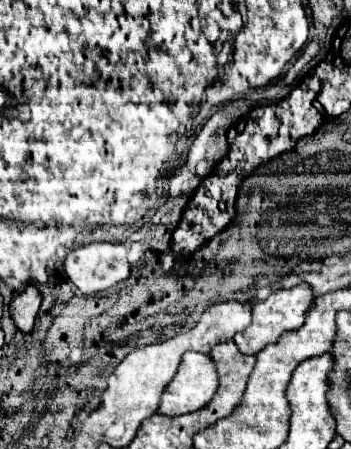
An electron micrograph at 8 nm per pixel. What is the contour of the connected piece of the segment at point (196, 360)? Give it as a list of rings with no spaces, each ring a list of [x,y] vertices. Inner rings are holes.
[[[188,352],[188,356],[184,356],[184,364],[180,364],[180,372],[176,372],[174,380],[164,390],[158,414],[180,416],[196,412],[212,400],[216,390],[218,372],[212,360],[204,354]]]

